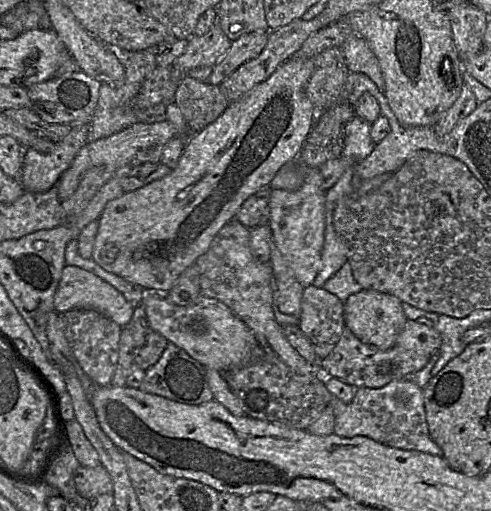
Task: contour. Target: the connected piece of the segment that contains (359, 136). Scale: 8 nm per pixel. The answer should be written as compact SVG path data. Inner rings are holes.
M354 116L347 122L344 128L344 147L341 157L351 159L355 164L363 161L373 151L375 143L370 136L371 123L363 120L357 116Z

